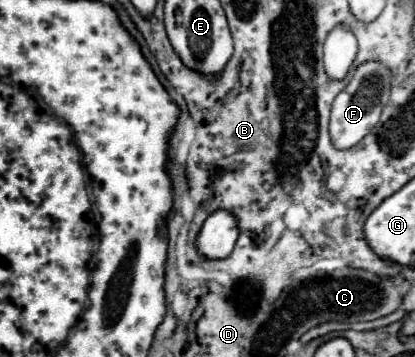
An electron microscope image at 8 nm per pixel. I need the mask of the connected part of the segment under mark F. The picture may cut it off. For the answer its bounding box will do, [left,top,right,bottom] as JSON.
[329,61,393,149]

